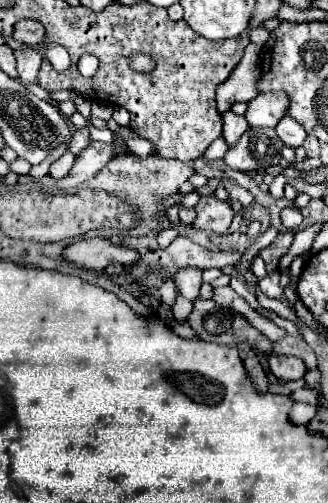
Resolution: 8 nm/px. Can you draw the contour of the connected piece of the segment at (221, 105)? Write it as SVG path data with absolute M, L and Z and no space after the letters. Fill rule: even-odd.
M249 44L245 48L241 62L231 72L231 76L217 88L217 98L215 98L217 110L223 114L231 108L233 102L249 102L251 98L255 98L257 96L255 80L259 78L261 78L259 46Z

